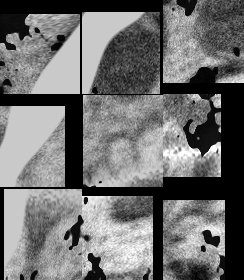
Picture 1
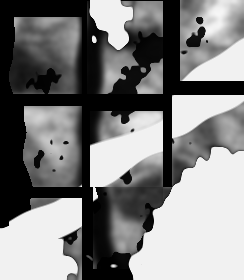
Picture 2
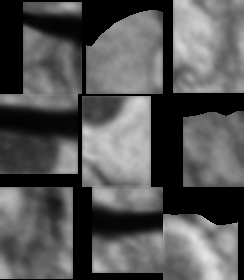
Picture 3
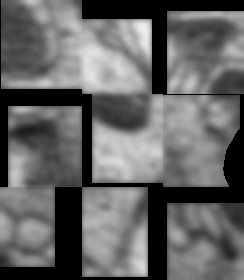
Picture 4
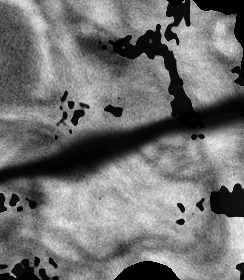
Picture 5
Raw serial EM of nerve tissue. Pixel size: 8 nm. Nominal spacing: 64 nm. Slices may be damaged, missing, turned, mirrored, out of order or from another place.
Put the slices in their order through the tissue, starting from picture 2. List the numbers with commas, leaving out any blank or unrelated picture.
2, 3, 5, 4, 1

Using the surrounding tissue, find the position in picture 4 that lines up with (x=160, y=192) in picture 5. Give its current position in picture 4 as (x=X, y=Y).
(x=95, y=50)

